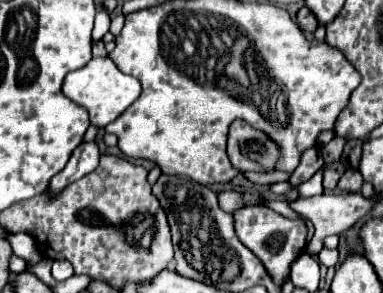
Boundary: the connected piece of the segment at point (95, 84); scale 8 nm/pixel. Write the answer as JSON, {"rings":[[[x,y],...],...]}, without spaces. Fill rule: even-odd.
{"rings":[[[94,57],[82,69],[76,69],[66,75],[64,85],[62,85],[62,93],[70,101],[74,101],[76,105],[80,105],[88,111],[90,125],[106,127],[108,123],[118,119],[140,97],[140,83],[134,77],[122,73],[108,57],[104,57],[104,59]]]}

